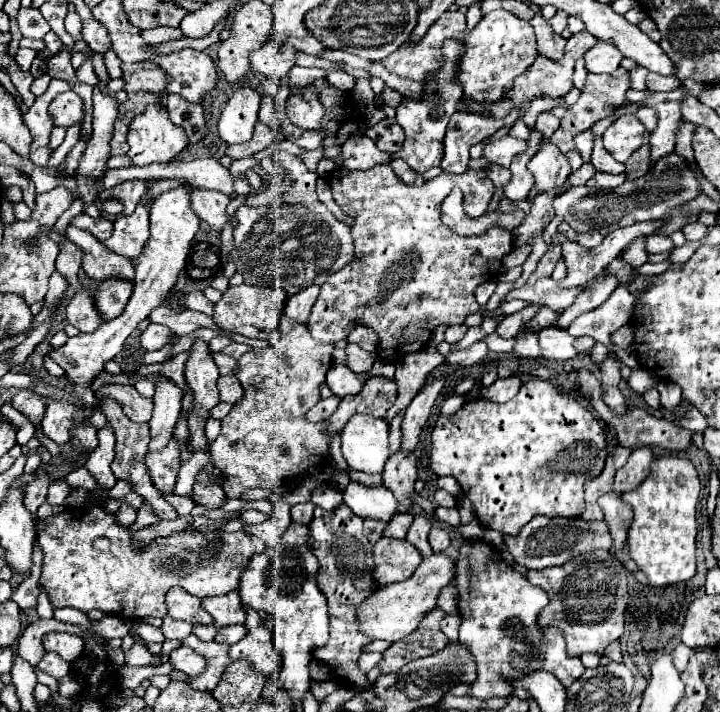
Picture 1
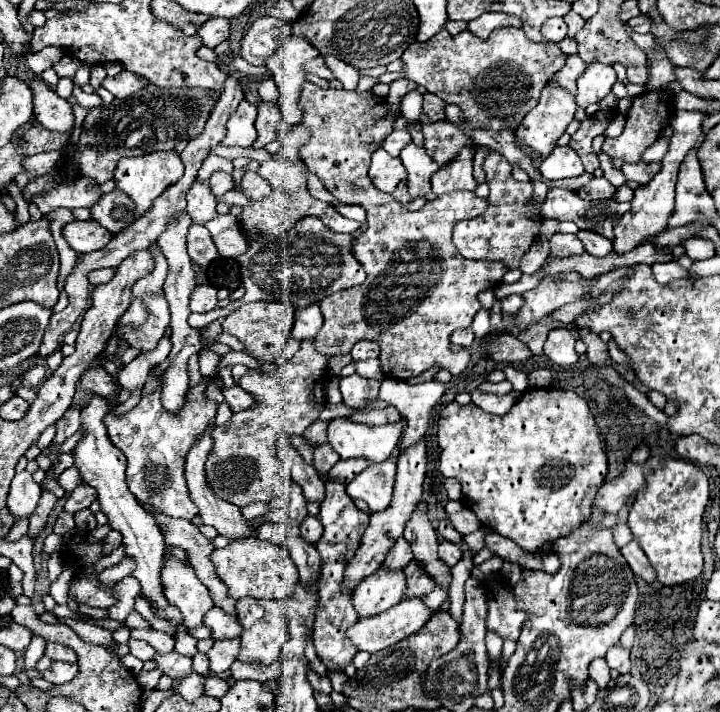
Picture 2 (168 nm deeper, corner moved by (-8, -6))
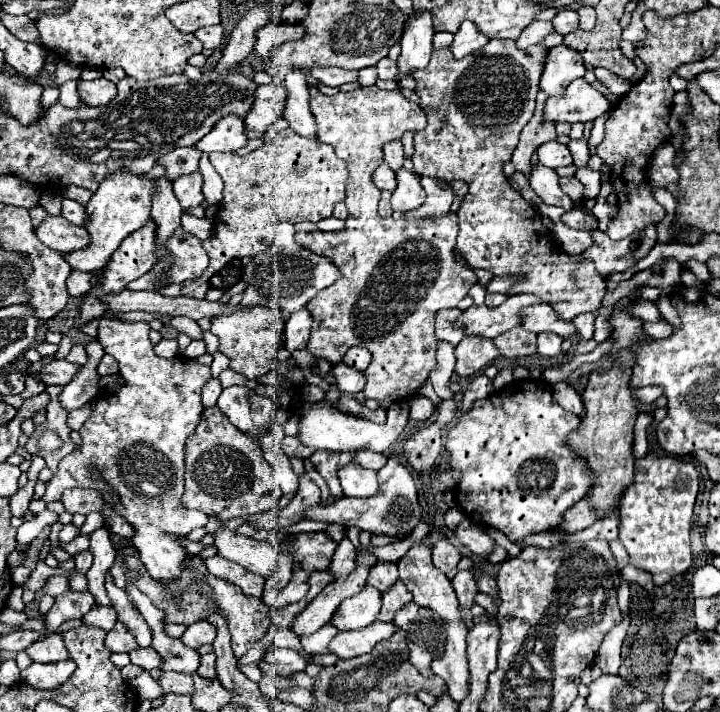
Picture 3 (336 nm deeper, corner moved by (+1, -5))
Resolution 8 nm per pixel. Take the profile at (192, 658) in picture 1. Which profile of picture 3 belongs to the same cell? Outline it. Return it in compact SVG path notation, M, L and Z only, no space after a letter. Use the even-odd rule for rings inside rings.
M137 648L137 650L129 652L129 656L131 656L131 664L137 664L145 670L161 668L161 664L163 664L163 658L153 648Z

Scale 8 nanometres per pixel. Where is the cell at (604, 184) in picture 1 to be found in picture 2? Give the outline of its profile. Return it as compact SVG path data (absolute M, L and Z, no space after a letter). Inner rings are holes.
M594 177L588 185L584 185L582 189L578 189L578 195L586 201L600 201L600 199L610 199L614 195L616 187L610 185L608 179L604 177Z

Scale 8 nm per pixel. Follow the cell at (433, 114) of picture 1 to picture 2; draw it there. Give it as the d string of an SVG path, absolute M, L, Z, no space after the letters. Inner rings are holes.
M414 143L406 145L400 153L402 165L408 171L408 193L412 199L424 199L430 191L430 175L438 171L438 165L426 155L424 147L416 147Z

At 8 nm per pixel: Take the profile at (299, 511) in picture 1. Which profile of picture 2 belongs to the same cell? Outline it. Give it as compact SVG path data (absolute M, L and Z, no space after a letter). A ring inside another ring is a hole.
M306 517L302 523L300 523L300 537L306 541L306 543L312 543L312 545L316 545L318 541L320 541L320 537L322 537L322 525L320 525L320 521L318 521L318 517Z

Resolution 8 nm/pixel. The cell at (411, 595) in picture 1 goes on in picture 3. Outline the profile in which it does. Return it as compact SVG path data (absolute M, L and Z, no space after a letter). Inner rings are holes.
M375 620L371 626L365 626L361 630L349 630L349 632L337 632L337 636L331 640L329 648L335 652L339 658L355 658L363 656L373 650L375 644L381 640L387 640L397 632L395 622L381 622Z

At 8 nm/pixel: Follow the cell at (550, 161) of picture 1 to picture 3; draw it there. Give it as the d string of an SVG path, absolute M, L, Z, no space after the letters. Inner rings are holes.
M557 140L541 144L539 150L537 150L537 158L539 158L539 162L543 166L549 166L549 168L559 168L559 166L573 164L569 148L563 146L563 144L559 144Z

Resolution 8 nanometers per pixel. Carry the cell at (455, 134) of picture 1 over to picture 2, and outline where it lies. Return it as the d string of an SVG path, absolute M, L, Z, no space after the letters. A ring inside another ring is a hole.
M462 149L456 161L450 163L448 169L440 169L432 175L432 191L436 197L452 193L452 191L474 191L478 183L472 177L472 149Z

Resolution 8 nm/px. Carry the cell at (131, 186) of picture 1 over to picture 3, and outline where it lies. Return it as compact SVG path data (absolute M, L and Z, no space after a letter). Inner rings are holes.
M65 198L65 200L63 200L63 216L65 216L69 222L77 224L77 226L81 226L81 224L89 222L87 208L85 208L83 204L75 202L75 200L69 200L69 198Z

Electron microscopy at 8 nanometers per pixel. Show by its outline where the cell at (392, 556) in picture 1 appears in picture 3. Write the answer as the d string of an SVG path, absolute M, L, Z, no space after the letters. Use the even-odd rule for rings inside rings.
M365 586L357 596L351 596L337 608L331 624L339 630L359 630L377 620L381 610L381 592L373 586Z

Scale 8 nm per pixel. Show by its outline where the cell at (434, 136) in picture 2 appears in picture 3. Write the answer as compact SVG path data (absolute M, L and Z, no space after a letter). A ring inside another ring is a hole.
M489 40L479 52L473 52L461 60L453 56L449 46L433 48L431 62L423 70L413 72L417 82L415 92L421 98L419 106L425 110L429 122L425 129L415 134L415 152L411 160L419 176L461 178L469 184L469 194L465 194L465 200L457 212L459 234L455 250L471 268L485 268L493 274L525 274L525 282L521 282L509 294L537 294L541 302L557 304L555 312L561 314L563 320L573 320L577 314L595 312L601 306L601 300L607 292L605 280L597 276L589 260L573 258L569 254L557 256L559 248L553 236L543 228L541 214L535 212L533 206L509 186L509 180L503 174L503 164L511 160L511 154L519 144L519 134L535 112L539 76L543 72L547 54L549 48L543 42L529 48L517 48L513 40Z

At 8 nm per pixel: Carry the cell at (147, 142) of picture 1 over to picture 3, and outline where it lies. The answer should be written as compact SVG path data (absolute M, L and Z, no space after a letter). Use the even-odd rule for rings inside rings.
M119 168L107 178L101 180L99 190L93 194L93 198L87 204L87 214L89 214L89 224L85 226L91 236L91 244L85 250L77 250L71 254L65 254L65 260L73 270L83 270L83 272L99 272L107 266L111 260L111 254L119 248L119 244L135 230L143 228L149 222L149 212L151 212L151 200L153 192L157 190L157 180L155 178L145 178L137 176L127 168Z

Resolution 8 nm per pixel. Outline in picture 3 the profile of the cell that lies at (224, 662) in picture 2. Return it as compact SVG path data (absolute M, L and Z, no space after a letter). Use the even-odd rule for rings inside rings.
M215 652L201 656L201 664L197 668L197 674L201 674L203 678L215 678Z

